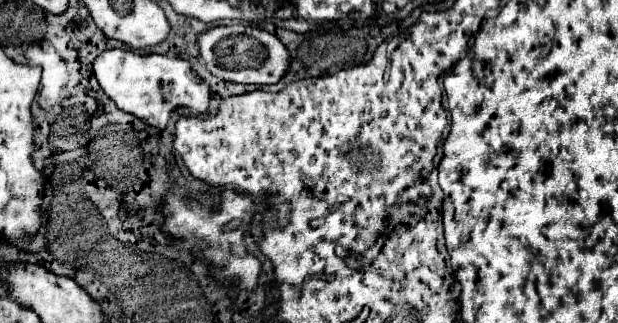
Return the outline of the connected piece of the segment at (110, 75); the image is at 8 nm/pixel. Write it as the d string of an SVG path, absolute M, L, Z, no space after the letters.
M122 48L106 50L94 62L94 76L120 110L134 114L136 118L158 130L164 130L172 112L182 106L192 108L200 114L206 114L210 108L210 86L192 70L192 64L188 60L178 56L136 54Z

